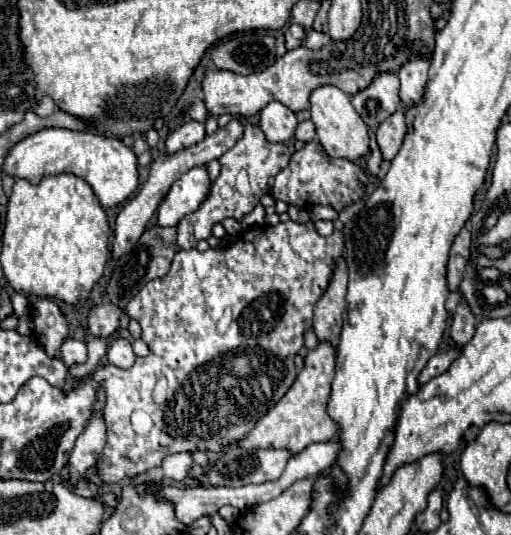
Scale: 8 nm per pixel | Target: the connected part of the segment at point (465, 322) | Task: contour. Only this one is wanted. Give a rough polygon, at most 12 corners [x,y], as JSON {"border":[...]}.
{"border":[[460,301],[450,327],[456,345],[466,345],[476,319]]}

